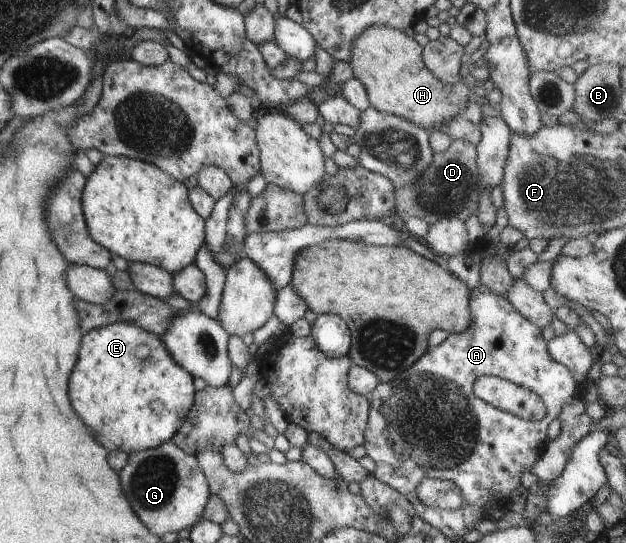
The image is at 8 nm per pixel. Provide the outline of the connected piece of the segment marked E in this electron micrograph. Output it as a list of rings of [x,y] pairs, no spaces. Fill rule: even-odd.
[[[116,322],[85,333],[79,360],[69,380],[69,396],[75,412],[79,418],[83,418],[83,422],[87,422],[97,442],[101,442],[107,450],[139,452],[154,449],[172,440],[193,406],[197,391],[194,378],[173,362],[159,335],[151,334],[151,331],[143,330],[130,322]],[[141,346],[149,346],[149,356],[143,360],[137,356],[137,350]]]

